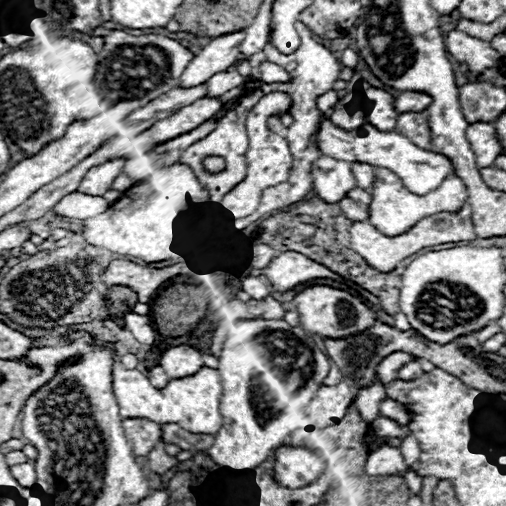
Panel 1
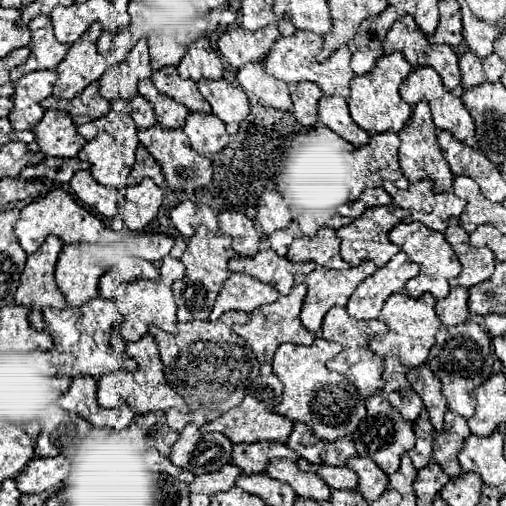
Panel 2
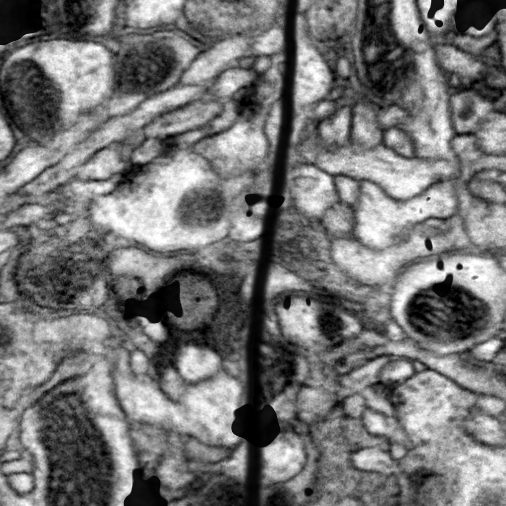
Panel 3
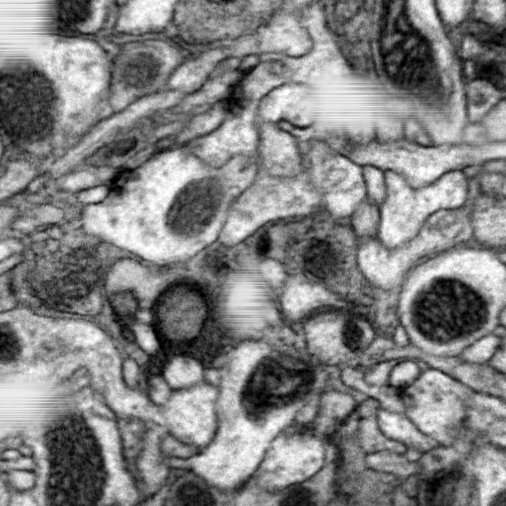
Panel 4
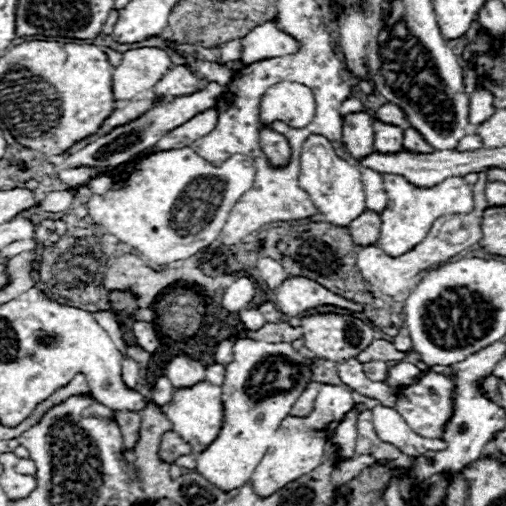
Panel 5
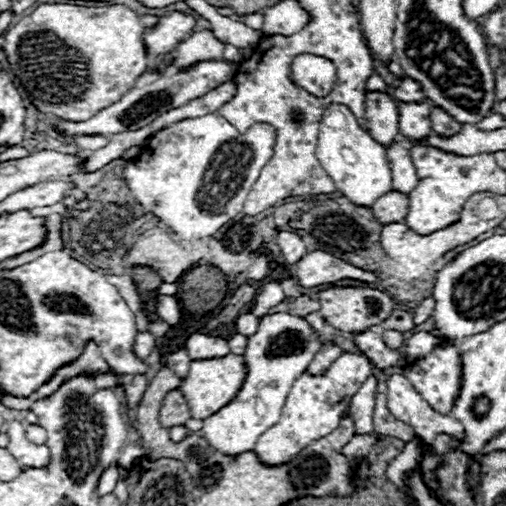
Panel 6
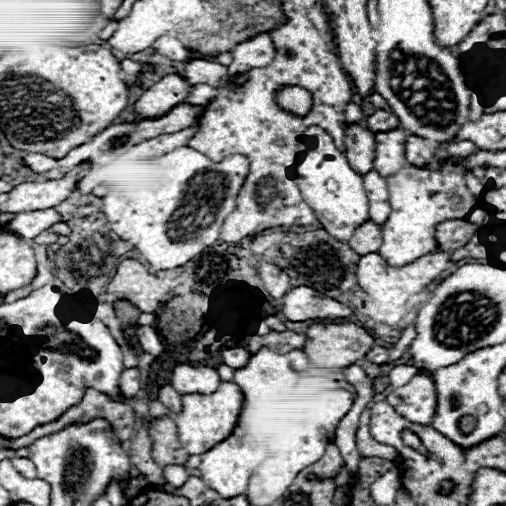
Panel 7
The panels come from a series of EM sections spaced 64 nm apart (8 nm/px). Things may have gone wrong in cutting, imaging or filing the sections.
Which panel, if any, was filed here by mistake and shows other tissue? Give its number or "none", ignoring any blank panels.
2

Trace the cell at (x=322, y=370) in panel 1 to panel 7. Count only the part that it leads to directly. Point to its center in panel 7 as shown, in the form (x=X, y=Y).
(x=268, y=379)

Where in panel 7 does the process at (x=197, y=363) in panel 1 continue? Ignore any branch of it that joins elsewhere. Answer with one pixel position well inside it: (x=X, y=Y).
(x=190, y=381)

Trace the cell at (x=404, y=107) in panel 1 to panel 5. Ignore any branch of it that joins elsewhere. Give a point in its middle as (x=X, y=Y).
(x=389, y=114)

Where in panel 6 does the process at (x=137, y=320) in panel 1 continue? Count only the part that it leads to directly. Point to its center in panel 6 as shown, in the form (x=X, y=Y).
(x=168, y=309)

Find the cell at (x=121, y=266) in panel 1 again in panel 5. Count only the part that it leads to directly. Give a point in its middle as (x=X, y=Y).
(x=129, y=274)

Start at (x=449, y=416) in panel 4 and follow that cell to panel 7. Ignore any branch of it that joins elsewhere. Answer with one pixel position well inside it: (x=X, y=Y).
(x=417, y=403)

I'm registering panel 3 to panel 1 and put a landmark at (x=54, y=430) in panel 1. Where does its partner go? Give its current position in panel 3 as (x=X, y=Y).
(x=52, y=437)

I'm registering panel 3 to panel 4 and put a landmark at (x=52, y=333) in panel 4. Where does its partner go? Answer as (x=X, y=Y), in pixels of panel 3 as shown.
(x=54, y=325)

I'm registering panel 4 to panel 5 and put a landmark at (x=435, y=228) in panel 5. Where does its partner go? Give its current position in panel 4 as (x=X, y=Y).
(x=431, y=223)

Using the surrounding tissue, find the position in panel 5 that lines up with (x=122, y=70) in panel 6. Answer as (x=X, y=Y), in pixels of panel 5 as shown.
(x=97, y=109)

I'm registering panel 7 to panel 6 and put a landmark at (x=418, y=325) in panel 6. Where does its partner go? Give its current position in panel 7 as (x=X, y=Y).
(x=398, y=356)

